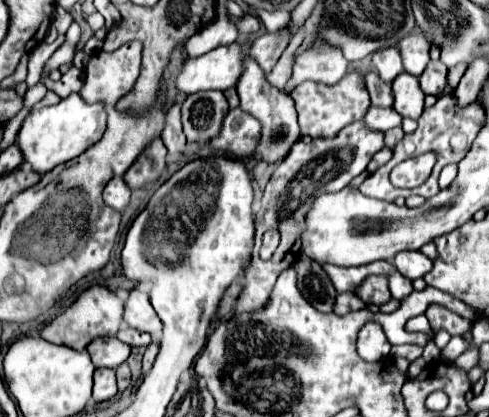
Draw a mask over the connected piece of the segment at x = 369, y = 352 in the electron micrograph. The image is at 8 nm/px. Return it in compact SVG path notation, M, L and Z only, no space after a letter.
M365 322L357 336L357 352L367 362L379 362L389 356L391 344L377 322Z

